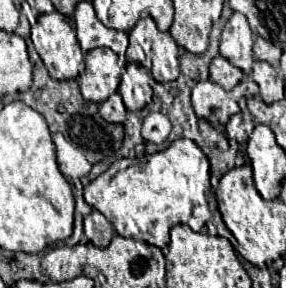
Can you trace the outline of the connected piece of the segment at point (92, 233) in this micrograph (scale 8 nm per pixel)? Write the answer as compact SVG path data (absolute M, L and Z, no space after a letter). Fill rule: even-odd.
M91 211L91 215L85 221L85 235L91 243L95 243L97 247L107 247L109 241L113 239L115 231L111 227L111 223L97 211Z

